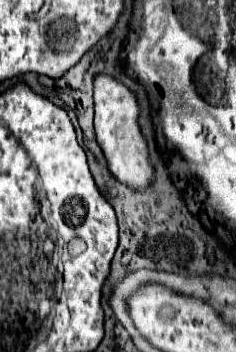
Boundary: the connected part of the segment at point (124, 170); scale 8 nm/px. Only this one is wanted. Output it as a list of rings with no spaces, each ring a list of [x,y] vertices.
[[[97,75],[95,77],[95,133],[97,141],[107,157],[109,171],[123,183],[127,183],[131,189],[145,189],[153,177],[155,171],[149,165],[145,139],[137,125],[139,107],[135,101],[135,95],[117,79],[111,75]]]

